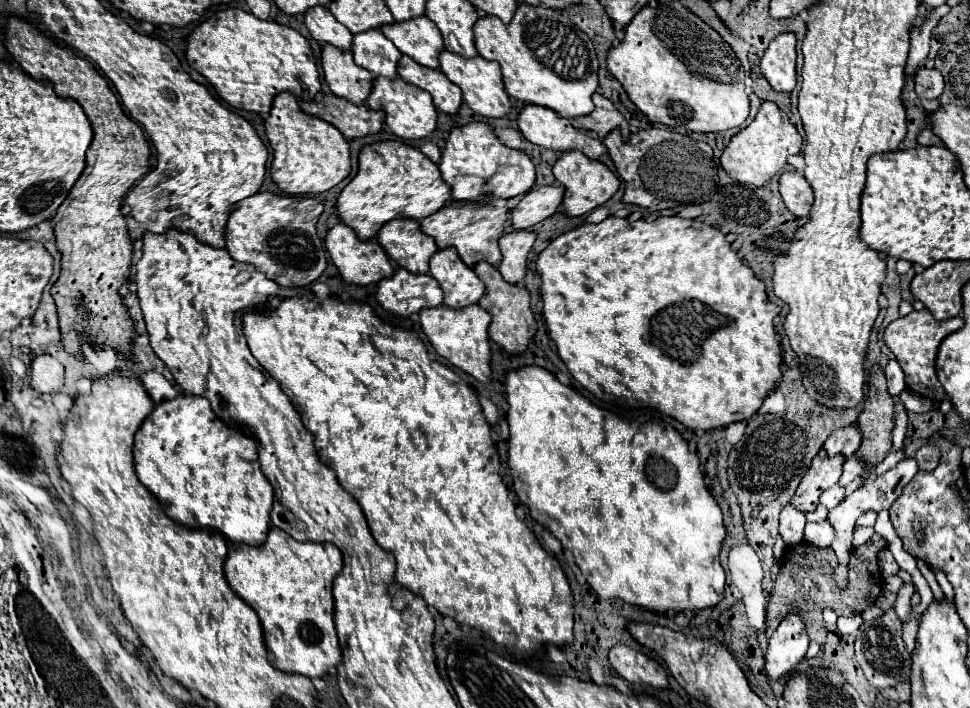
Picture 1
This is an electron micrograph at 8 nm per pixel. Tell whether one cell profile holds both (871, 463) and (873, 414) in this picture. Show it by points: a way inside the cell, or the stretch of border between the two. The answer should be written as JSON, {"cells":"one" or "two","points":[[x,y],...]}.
{"cells":"one","points":[[879,438]]}

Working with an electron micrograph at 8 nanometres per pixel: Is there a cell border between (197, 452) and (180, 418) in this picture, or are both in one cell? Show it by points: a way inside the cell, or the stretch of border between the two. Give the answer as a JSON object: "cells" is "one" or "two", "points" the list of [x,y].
{"cells":"one","points":[[187,438]]}

